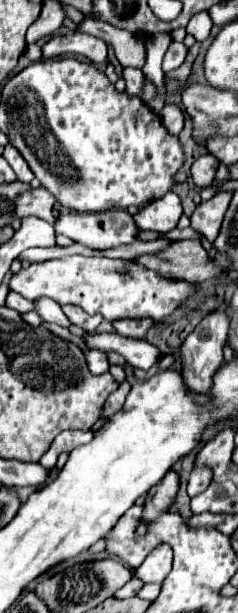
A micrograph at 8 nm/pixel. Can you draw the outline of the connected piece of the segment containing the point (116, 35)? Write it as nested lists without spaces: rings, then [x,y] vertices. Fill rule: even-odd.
[[[84,18],[82,24],[78,24],[78,30],[98,36],[106,44],[110,44],[122,66],[142,68],[146,64],[146,46],[142,40],[134,38],[130,32],[114,28],[110,24],[100,22],[100,20],[90,20],[90,18]]]

